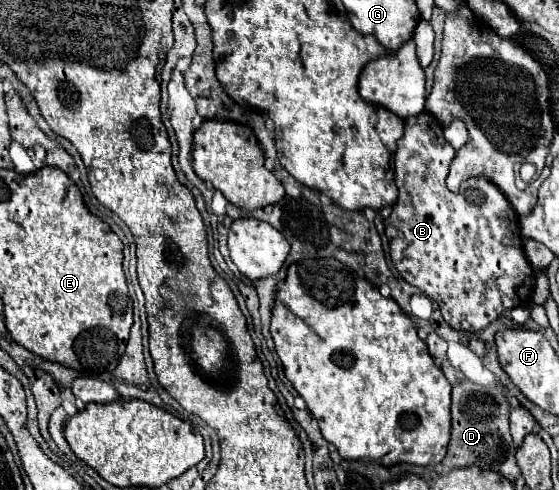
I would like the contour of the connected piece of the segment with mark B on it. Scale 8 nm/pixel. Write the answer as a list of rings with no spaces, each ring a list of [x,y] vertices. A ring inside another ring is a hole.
[[[423,111],[415,117],[409,117],[405,119],[405,133],[403,137],[397,141],[397,151],[395,151],[395,183],[397,183],[397,189],[399,189],[399,199],[397,203],[393,205],[391,209],[391,215],[385,219],[385,235],[389,239],[389,255],[391,255],[391,261],[395,263],[397,271],[403,275],[403,279],[413,285],[413,287],[419,287],[427,297],[435,299],[441,313],[443,313],[443,319],[457,331],[481,331],[485,329],[487,325],[491,325],[503,311],[509,311],[513,307],[519,307],[523,305],[525,301],[529,301],[529,295],[531,295],[531,289],[535,285],[535,273],[523,253],[523,245],[521,245],[521,237],[517,235],[517,213],[513,211],[511,203],[507,203],[505,195],[499,191],[497,185],[493,185],[491,181],[487,181],[485,177],[471,177],[467,181],[461,183],[461,189],[459,193],[451,193],[447,187],[445,187],[445,177],[449,173],[449,165],[451,161],[455,159],[455,149],[449,147],[447,139],[443,137],[443,125],[437,121],[435,115]]]

